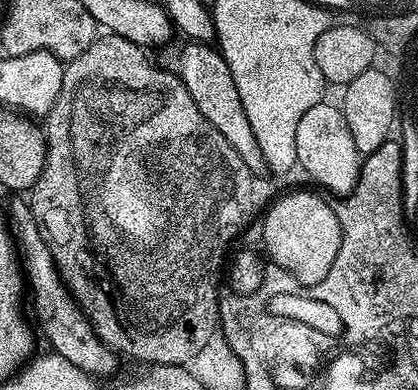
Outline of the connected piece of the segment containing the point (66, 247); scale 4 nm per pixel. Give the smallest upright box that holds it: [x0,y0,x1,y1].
[29,33,273,365]

